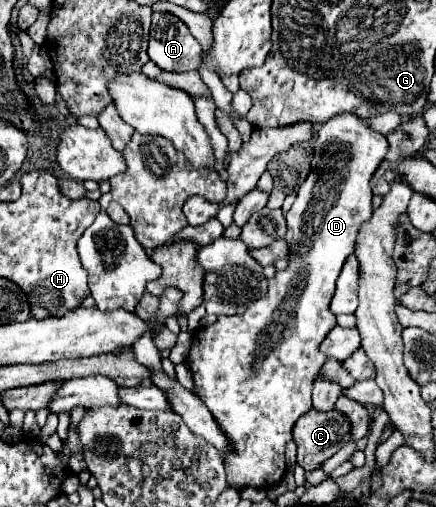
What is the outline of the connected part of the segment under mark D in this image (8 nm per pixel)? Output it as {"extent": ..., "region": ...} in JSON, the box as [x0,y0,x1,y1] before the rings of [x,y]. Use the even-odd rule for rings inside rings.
{"extent":[187,114,389,490],"region":[[[337,114],[337,118],[321,124],[317,128],[313,144],[315,154],[311,162],[311,174],[299,188],[293,208],[285,214],[285,240],[291,248],[289,268],[285,272],[277,272],[275,278],[269,280],[267,294],[261,300],[253,302],[243,314],[219,316],[215,324],[197,330],[187,358],[187,366],[197,386],[195,394],[207,404],[207,408],[229,434],[235,446],[235,452],[225,458],[225,470],[229,486],[237,490],[247,486],[257,486],[265,490],[273,488],[283,480],[287,472],[285,444],[291,440],[291,428],[297,418],[311,410],[309,394],[313,390],[315,376],[327,362],[319,346],[325,340],[325,334],[329,334],[329,330],[337,326],[337,316],[329,310],[335,282],[345,258],[355,248],[355,238],[361,224],[367,222],[373,214],[373,194],[369,188],[369,180],[389,150],[387,138],[381,132],[373,130],[365,122],[365,118],[357,118],[355,114]]]}

